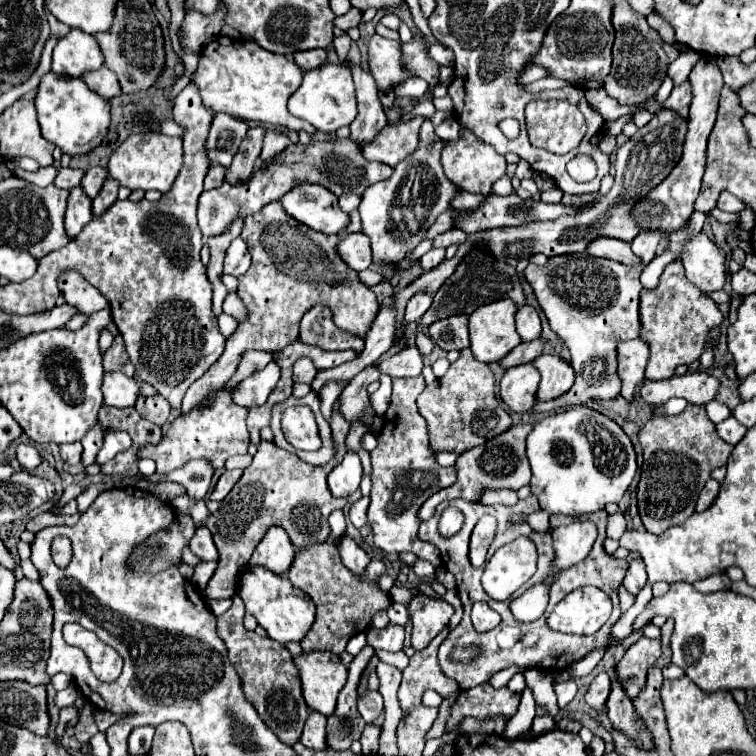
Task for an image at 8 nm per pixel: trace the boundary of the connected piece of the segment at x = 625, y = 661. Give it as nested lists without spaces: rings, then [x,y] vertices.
[[[642,636],[638,642],[634,642],[624,658],[618,662],[618,680],[622,688],[628,692],[630,698],[638,696],[640,688],[646,682],[648,668],[660,658],[660,640],[650,640]]]

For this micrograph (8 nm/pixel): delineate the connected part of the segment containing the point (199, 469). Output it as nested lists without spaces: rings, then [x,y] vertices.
[[[202,458],[202,460],[190,460],[188,464],[184,464],[182,468],[170,472],[170,474],[159,475],[154,473],[147,476],[147,480],[154,483],[159,482],[180,482],[182,486],[186,486],[188,496],[192,498],[204,498],[208,488],[210,488],[210,480],[214,474],[214,466]]]

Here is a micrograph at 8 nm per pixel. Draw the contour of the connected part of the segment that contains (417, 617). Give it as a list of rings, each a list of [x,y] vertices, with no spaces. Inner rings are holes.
[[[416,596],[410,602],[412,614],[411,645],[414,650],[424,650],[432,638],[448,626],[454,608],[444,600],[434,600],[428,596]]]

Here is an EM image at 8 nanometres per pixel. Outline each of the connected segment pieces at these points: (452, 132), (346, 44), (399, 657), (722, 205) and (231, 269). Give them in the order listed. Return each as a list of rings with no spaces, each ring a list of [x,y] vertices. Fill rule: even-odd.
[[[450,118],[450,120],[446,120],[446,122],[442,122],[440,126],[436,126],[436,136],[438,138],[442,138],[442,140],[456,140],[458,138],[458,130],[460,130],[460,124],[454,120],[454,118]]]
[[[344,32],[344,34],[339,37],[335,37],[333,45],[340,61],[345,62],[351,45],[351,38],[347,32]]]
[[[403,650],[398,652],[376,652],[376,656],[378,656],[382,662],[392,664],[401,671],[409,664],[409,657]]]
[[[728,192],[720,194],[718,208],[724,210],[724,212],[744,212],[744,210],[748,210],[748,206],[744,206],[744,202],[740,202],[736,196],[732,196]]]
[[[242,238],[232,240],[224,258],[224,274],[242,276],[248,270],[248,266],[250,266],[250,254],[248,254],[246,242]]]

